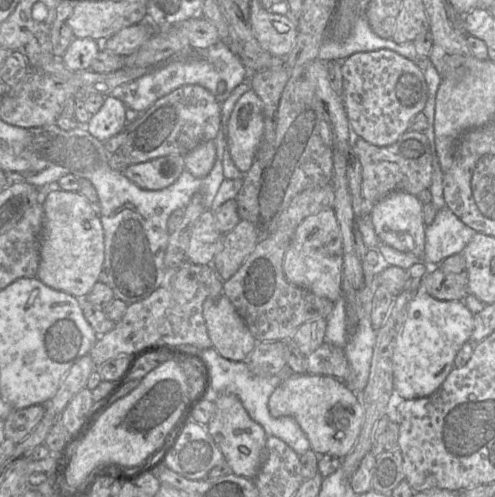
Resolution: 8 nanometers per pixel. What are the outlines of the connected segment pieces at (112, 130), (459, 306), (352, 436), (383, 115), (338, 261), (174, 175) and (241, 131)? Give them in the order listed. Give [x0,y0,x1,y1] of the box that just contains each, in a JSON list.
[[88,95,126,142],[393,287,474,399],[268,374,364,458],[341,49,428,146],[283,207,342,303],[123,155,184,190],[228,89,263,173]]

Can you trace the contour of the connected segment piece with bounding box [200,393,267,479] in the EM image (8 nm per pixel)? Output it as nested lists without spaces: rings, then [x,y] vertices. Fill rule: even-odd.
[[[217,393],[215,413],[210,422],[200,424],[220,448],[232,473],[254,479],[266,459],[267,435],[260,424],[251,419],[238,397],[228,393]]]

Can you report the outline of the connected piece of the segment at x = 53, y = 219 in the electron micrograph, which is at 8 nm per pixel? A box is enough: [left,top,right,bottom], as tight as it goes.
[36,189,105,300]

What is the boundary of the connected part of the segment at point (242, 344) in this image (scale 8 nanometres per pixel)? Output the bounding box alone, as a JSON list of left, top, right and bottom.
[203,294,257,361]

